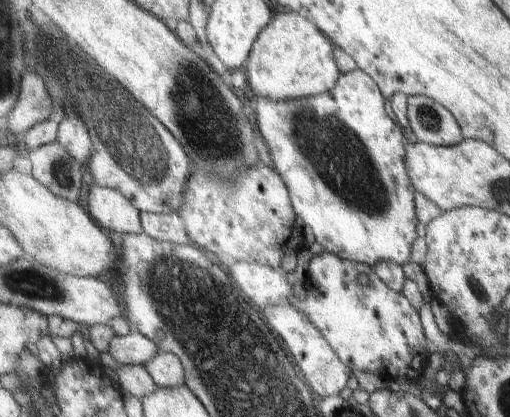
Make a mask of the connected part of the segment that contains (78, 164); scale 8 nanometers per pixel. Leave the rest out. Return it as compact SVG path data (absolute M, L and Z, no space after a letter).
M50 143L40 148L27 148L27 154L32 164L32 175L38 182L44 183L54 194L76 203L82 192L82 161L75 159L64 145Z

